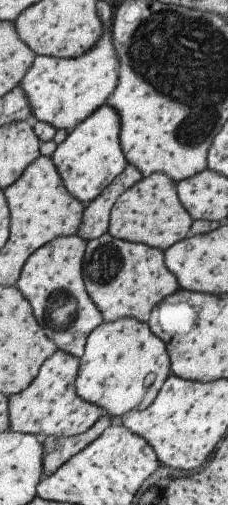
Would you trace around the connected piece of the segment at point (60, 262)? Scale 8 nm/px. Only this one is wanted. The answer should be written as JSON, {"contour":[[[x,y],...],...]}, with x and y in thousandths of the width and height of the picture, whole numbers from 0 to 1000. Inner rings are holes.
{"contour":[[[338,465],[250,469],[162,493],[118,513],[70,568],[145,608],[145,620],[162,628],[189,659],[241,679],[254,693],[285,695],[325,707],[355,709],[377,685],[382,667],[452,640],[447,622],[417,606],[382,580],[364,552],[364,515],[377,497],[377,477]]]}

